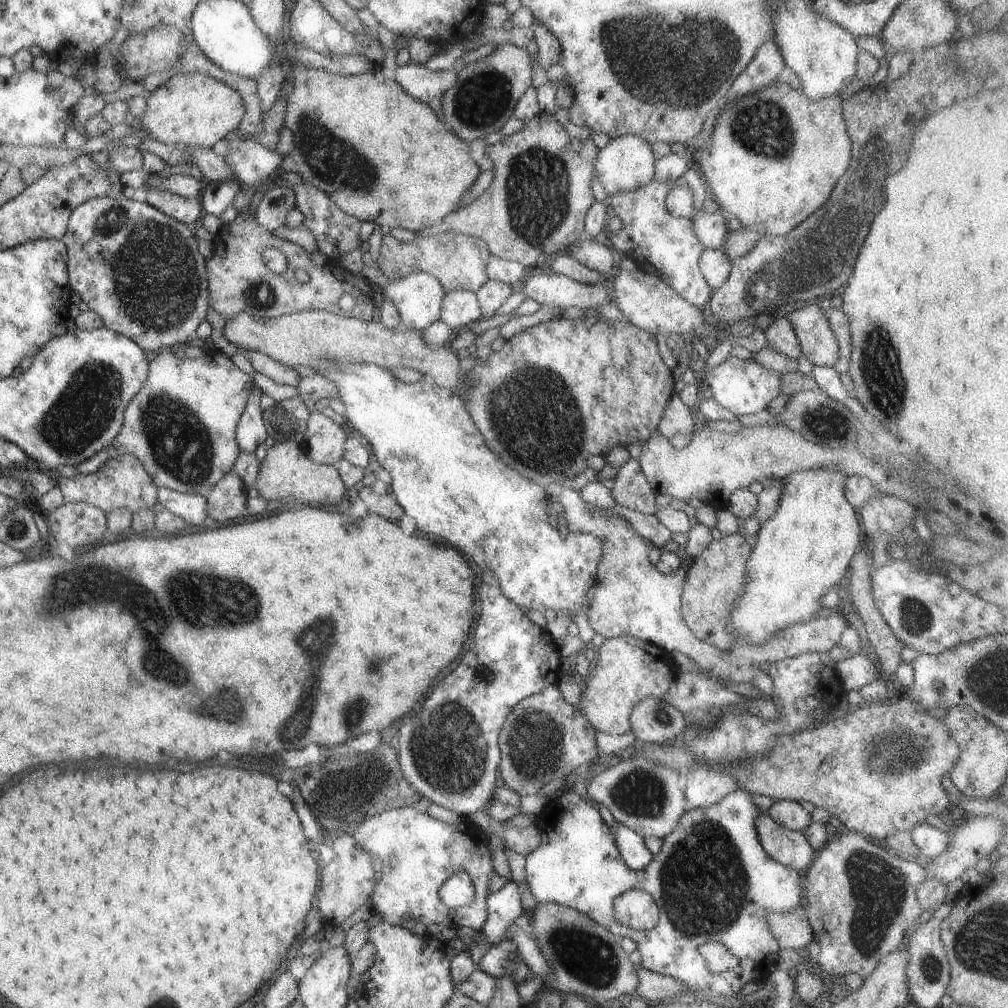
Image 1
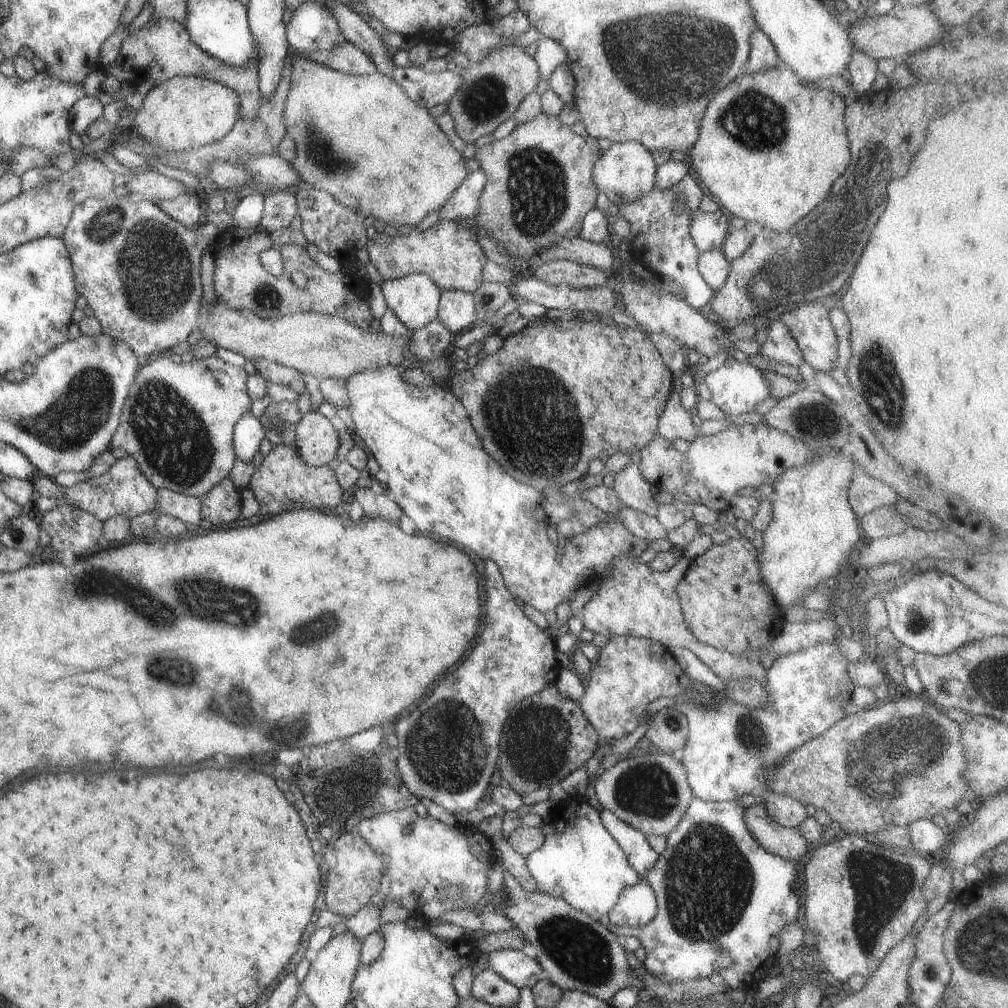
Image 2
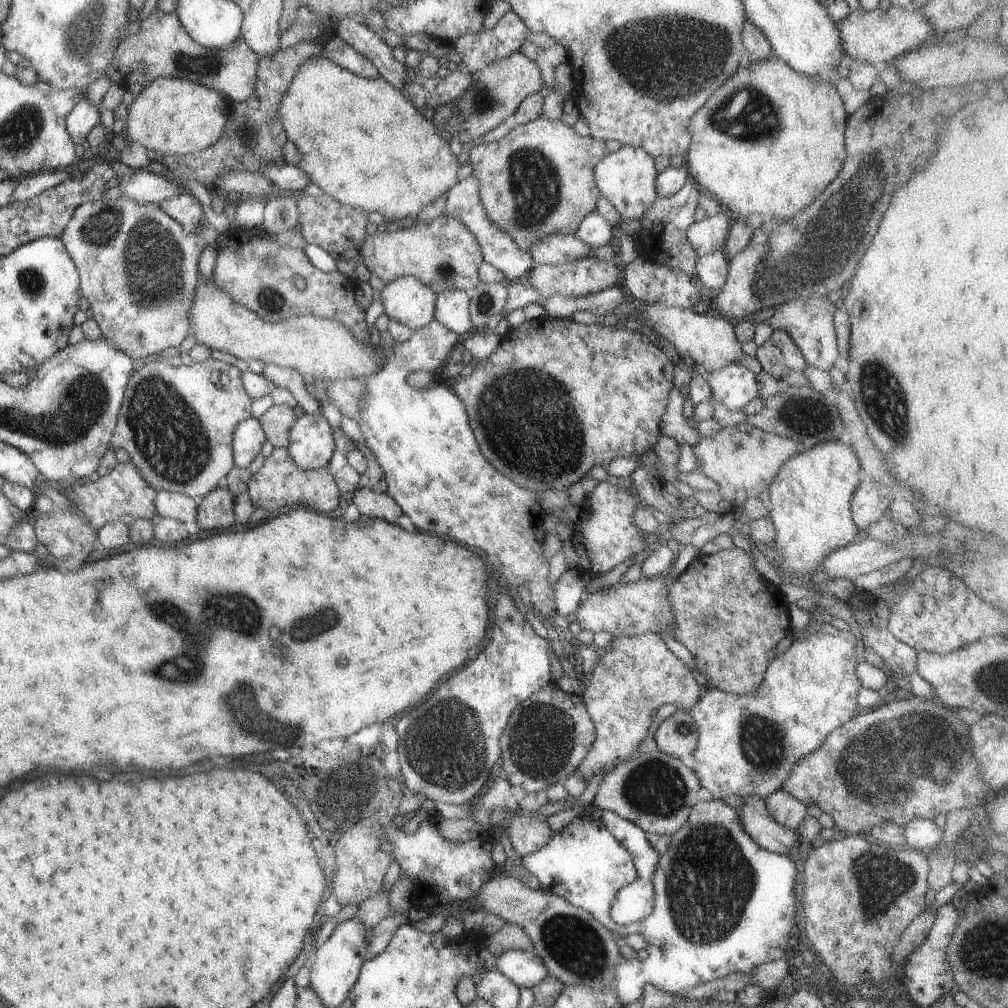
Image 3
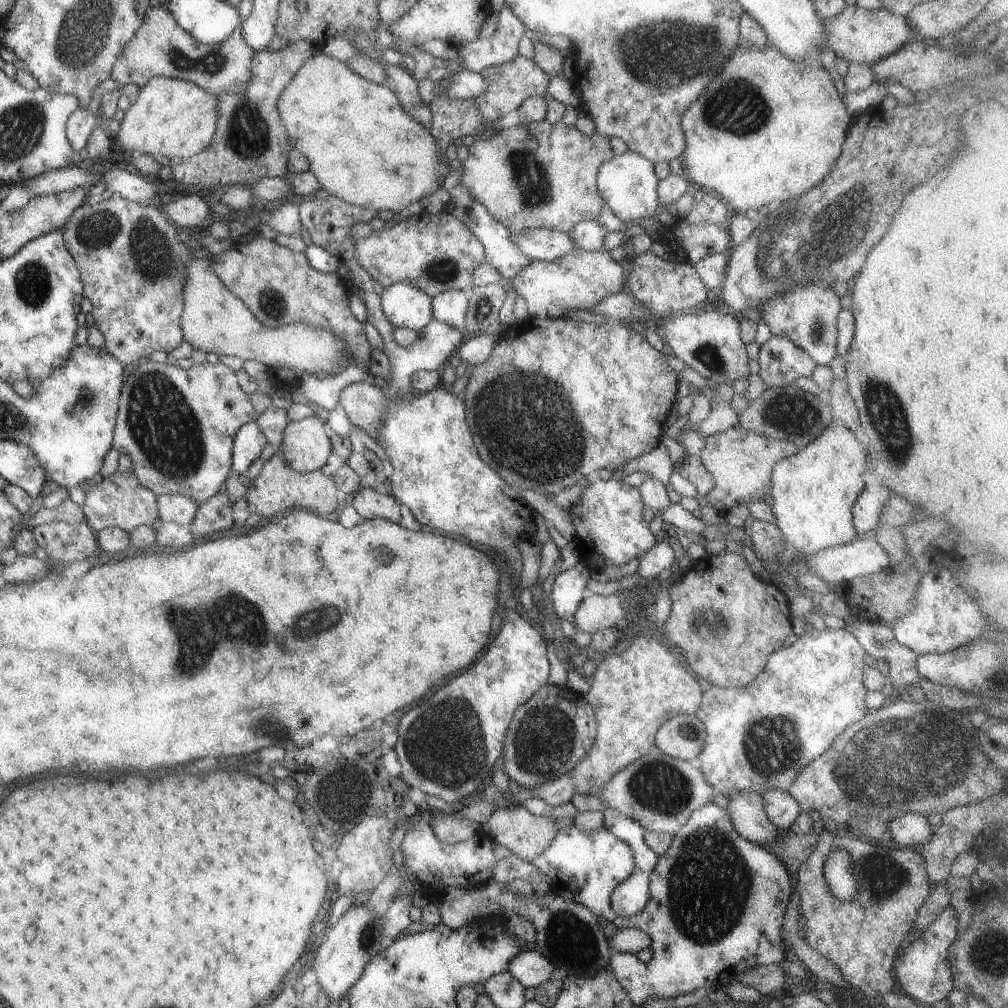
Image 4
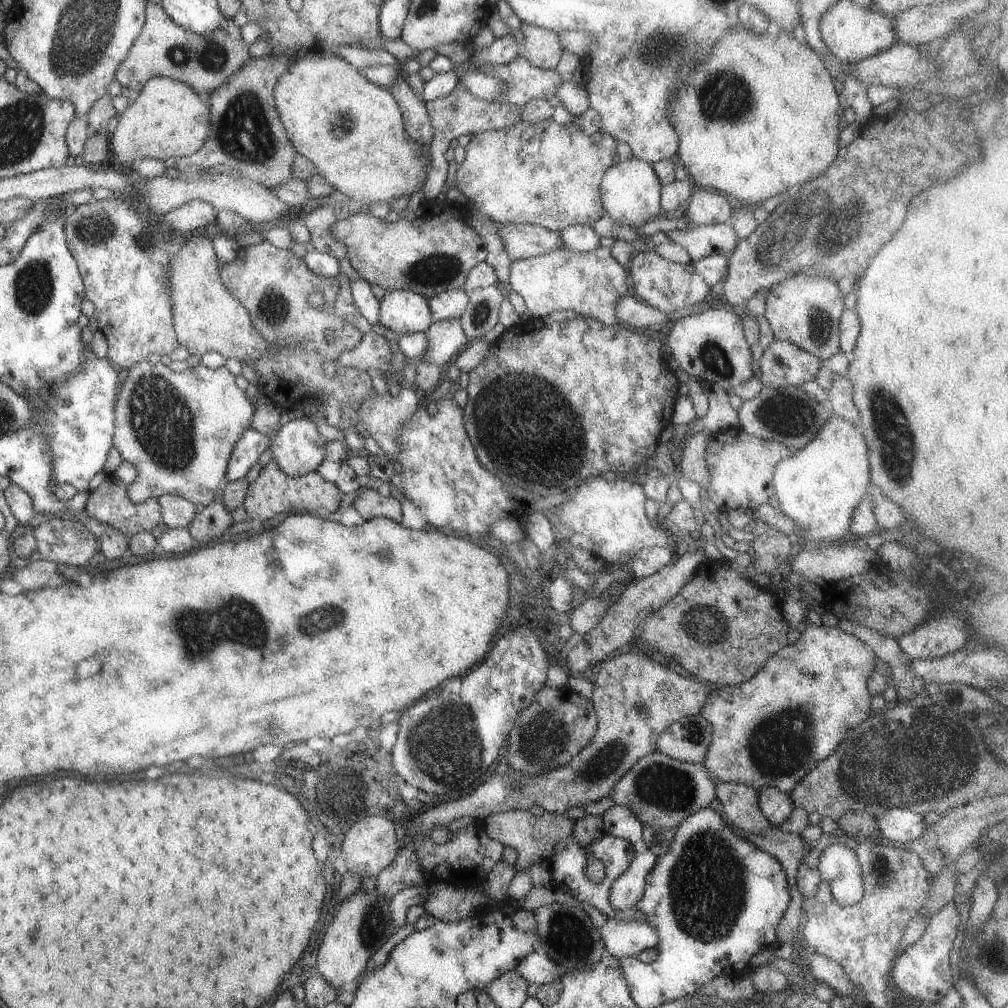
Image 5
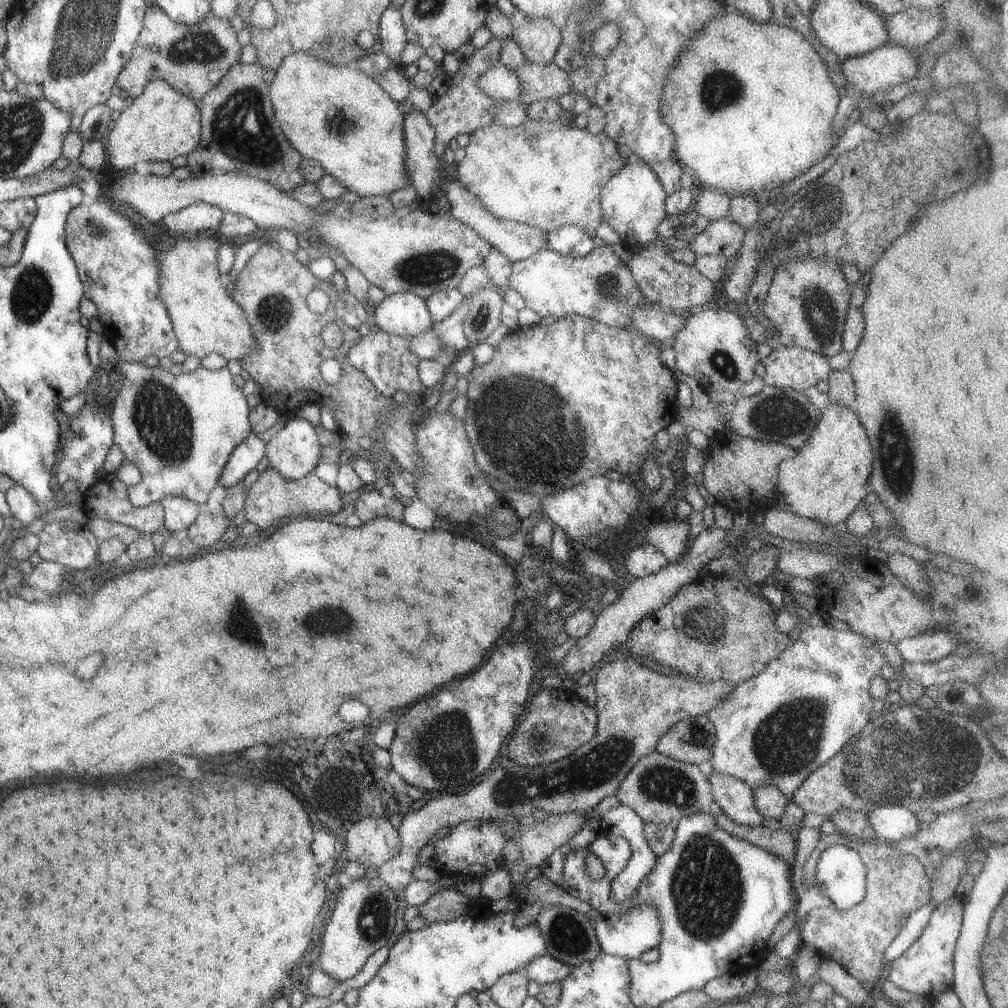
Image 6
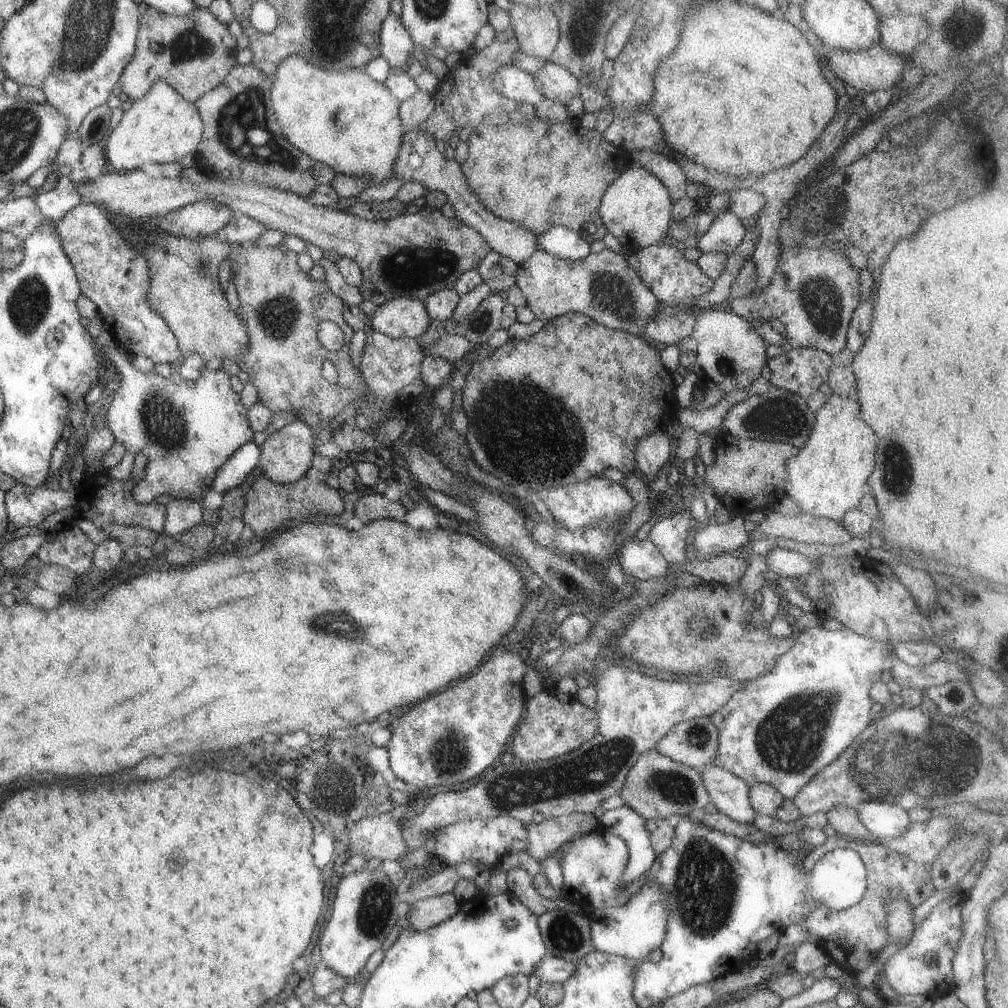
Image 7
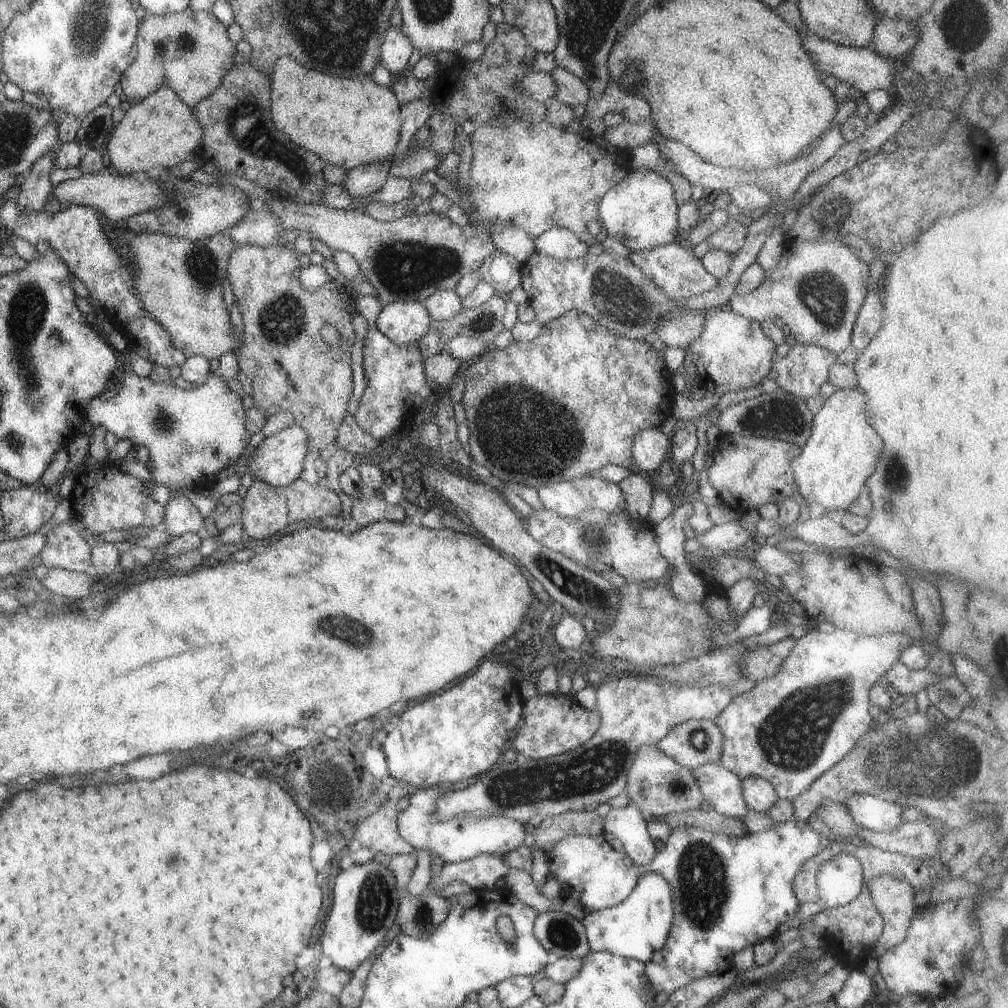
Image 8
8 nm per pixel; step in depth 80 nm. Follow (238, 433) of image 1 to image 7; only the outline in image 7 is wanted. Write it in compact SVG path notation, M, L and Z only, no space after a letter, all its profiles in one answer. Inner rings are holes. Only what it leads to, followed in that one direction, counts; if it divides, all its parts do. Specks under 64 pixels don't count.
M253 440L247 441L216 470L210 488L219 494L239 487L245 476L256 467L260 455L260 446Z

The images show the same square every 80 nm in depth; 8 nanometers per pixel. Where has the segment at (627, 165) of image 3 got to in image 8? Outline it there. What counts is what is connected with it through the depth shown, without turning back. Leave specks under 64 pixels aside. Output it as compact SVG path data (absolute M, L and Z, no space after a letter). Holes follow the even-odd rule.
M641 168L629 169L627 174L601 197L598 204L598 223L605 236L615 238L630 251L642 251L678 241L677 209L674 188L665 177L655 171L643 171Z

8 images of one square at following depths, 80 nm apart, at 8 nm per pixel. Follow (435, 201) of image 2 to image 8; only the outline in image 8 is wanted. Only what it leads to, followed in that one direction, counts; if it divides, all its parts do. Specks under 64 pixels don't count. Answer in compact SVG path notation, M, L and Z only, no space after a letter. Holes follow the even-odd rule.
M282 56L272 64L272 69L269 72L270 85L269 85L269 110L271 120L274 122L275 128L281 131L293 144L305 149L307 152L317 155L322 161L335 165L345 170L351 170L355 167L368 166L371 163L384 163L391 162L394 156L394 148L398 141L398 134L400 131L400 102L395 98L395 95L387 87L381 86L367 75L357 75L354 77L337 78L330 73L317 72L305 68L291 57Z

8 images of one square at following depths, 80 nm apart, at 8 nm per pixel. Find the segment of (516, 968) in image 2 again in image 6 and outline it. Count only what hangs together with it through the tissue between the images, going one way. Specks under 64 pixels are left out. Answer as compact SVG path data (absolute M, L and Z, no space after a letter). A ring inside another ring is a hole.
M545 954L532 958L519 972L523 973L528 980L534 980L538 985L542 985L560 983L571 971L572 967L568 964L563 964Z

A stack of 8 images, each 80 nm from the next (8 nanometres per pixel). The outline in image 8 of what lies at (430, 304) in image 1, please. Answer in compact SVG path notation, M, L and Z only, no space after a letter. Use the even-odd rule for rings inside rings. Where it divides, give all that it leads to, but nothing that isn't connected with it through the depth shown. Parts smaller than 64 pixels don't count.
M414 300L389 303L374 320L375 328L396 345L416 343L427 334L430 324L424 305Z

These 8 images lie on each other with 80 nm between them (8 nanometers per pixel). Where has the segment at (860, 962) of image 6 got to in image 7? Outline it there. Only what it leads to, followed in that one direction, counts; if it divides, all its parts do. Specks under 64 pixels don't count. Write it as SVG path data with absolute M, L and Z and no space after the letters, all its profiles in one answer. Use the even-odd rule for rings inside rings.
M837 834L826 837L823 843L811 849L800 862L801 868L815 868L816 862L826 857L834 848L851 849L859 855L866 870L865 892L855 904L841 910L815 907L800 920L794 930L809 935L808 942L824 950L831 962L835 962L841 970L848 974L857 974L868 967L879 950L888 942L886 914L882 902L891 895L899 895L912 907L916 907L934 891L934 886L928 866L915 862L908 856L887 850L872 840L858 841Z

